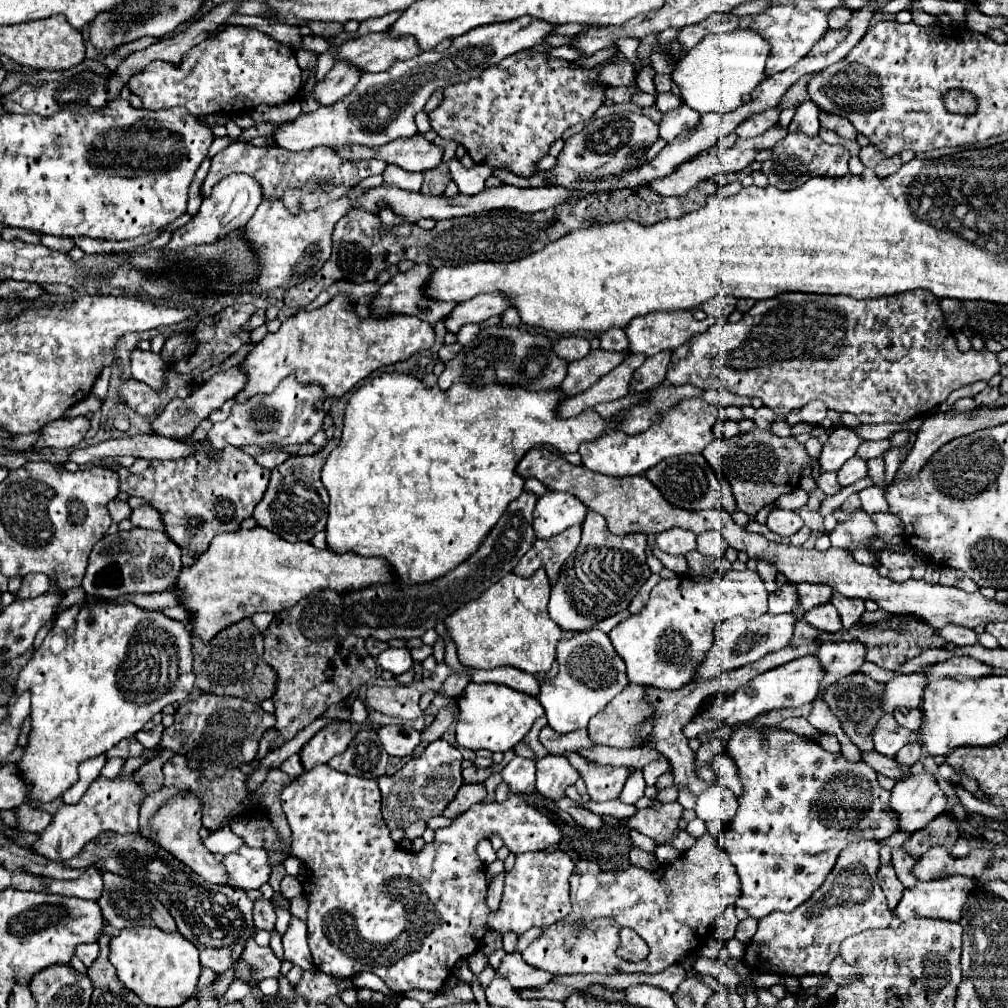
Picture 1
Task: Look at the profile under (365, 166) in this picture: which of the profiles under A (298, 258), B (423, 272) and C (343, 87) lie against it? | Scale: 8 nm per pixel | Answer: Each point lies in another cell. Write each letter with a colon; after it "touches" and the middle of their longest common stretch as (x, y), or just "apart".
A: touches (303, 211)
B: apart
C: apart

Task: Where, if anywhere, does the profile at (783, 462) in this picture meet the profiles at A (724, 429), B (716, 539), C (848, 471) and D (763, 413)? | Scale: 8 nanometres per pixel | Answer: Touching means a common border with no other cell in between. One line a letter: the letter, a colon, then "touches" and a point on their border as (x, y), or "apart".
A: touches (728, 437)
B: apart
C: apart
D: touches (763, 429)

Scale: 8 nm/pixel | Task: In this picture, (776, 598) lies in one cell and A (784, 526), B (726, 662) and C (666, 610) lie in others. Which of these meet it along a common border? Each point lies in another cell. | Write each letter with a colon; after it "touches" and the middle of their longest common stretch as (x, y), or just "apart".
A: apart
B: touches (780, 613)
C: touches (767, 601)

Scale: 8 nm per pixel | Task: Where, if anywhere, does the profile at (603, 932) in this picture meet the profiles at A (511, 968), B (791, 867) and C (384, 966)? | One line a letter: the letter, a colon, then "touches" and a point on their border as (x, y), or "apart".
A: touches (534, 966)
B: touches (732, 865)
C: touches (569, 899)

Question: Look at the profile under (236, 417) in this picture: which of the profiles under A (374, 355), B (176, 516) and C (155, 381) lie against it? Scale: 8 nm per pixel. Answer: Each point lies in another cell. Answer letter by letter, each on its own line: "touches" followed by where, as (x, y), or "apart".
A: touches (277, 387)
B: touches (222, 446)
C: apart

